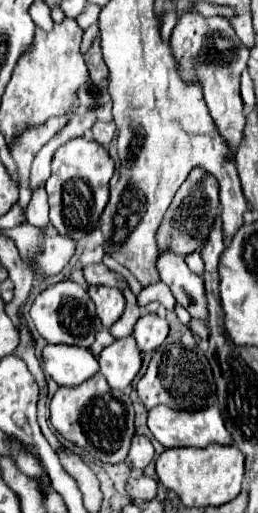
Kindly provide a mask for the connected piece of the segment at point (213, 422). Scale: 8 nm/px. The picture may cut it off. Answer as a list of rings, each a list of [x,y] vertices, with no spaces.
[[[158,405],[156,409],[148,411],[148,427],[152,431],[152,435],[164,445],[164,447],[198,447],[204,449],[210,443],[218,443],[218,445],[232,445],[232,435],[228,433],[224,419],[220,415],[220,409],[208,407],[196,413],[180,413],[174,409],[168,409],[164,405]]]

